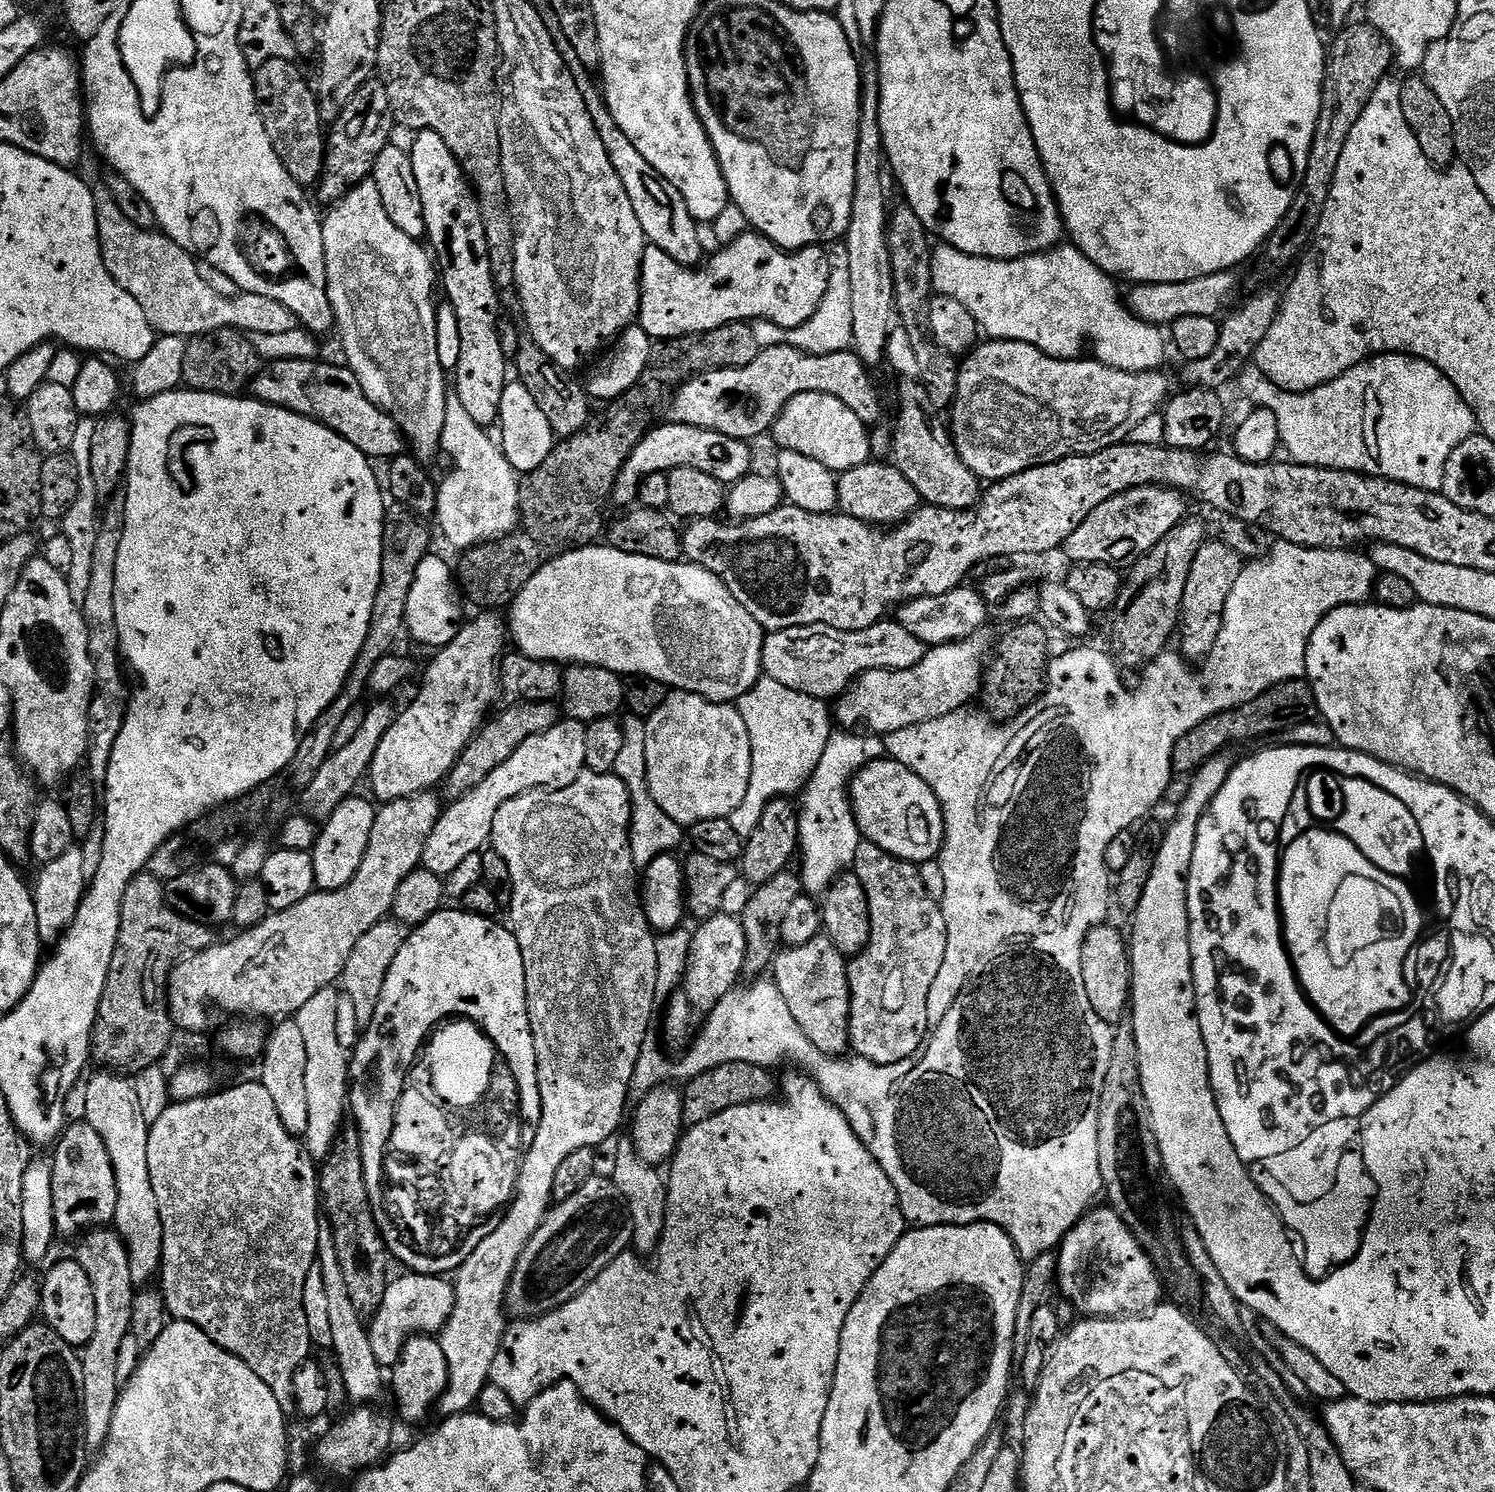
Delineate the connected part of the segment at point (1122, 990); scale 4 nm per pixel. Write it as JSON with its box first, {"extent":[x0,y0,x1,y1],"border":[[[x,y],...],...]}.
{"extent":[1082,922,1132,1025],"border":[[[1105,922],[1096,928],[1091,928],[1086,934],[1082,946],[1082,982],[1086,982],[1086,994],[1090,997],[1090,1006],[1094,1006],[1094,1014],[1102,1018],[1102,1022],[1117,1025],[1130,1008],[1132,994],[1132,961],[1130,959],[1130,944],[1116,928],[1111,928],[1111,923]]]}

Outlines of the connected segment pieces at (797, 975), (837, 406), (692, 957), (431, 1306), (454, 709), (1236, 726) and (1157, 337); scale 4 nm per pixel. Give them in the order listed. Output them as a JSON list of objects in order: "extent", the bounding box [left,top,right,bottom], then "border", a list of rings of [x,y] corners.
[{"extent":[774,934,852,1057],"border":[[[821,934],[802,946],[777,952],[774,979],[802,1034],[806,1034],[806,1038],[810,1038],[813,1046],[822,1050],[824,1056],[843,1057],[850,1048],[852,995],[848,981],[848,960],[836,949],[832,939],[827,934]]]},{"extent":[770,394,872,474],"border":[[[798,394],[773,421],[770,436],[776,439],[777,449],[806,454],[806,458],[822,462],[822,466],[837,474],[869,463],[872,456],[869,429],[850,406],[842,406],[842,402],[830,398],[830,394]]]},{"extent":[664,914,746,1050],"border":[[[723,914],[711,916],[709,920],[703,921],[697,928],[700,929],[695,929],[692,932],[692,945],[688,955],[688,968],[684,972],[683,985],[679,990],[673,992],[667,1001],[668,1013],[664,1016],[664,1036],[674,1047],[680,1048],[679,1050],[689,1047],[690,1041],[697,1035],[702,1021],[709,1012],[714,1010],[714,1006],[718,1006],[718,1002],[722,998],[726,998],[728,992],[733,991],[737,987],[738,981],[736,979],[742,976],[744,972],[746,934],[737,917]]]},{"extent":[368,1272,456,1367],"border":[[[406,1272],[389,1283],[383,1306],[376,1312],[368,1328],[374,1356],[378,1358],[381,1367],[395,1367],[400,1360],[401,1350],[404,1349],[405,1339],[421,1334],[439,1334],[448,1325],[456,1305],[456,1290],[442,1276],[422,1276]]]},{"extent":[366,614,506,801],"border":[[[480,614],[477,620],[469,619],[460,633],[433,655],[436,657],[428,669],[423,669],[424,681],[412,705],[401,711],[386,730],[368,768],[366,780],[372,783],[371,795],[377,801],[401,800],[435,789],[480,731],[496,688],[498,692],[498,665],[506,652],[506,624],[496,616],[499,615]]]},{"extent":[1172,679,1317,774],"border":[[[1307,679],[1275,684],[1270,690],[1258,694],[1258,698],[1237,708],[1214,714],[1206,718],[1206,722],[1194,726],[1194,730],[1190,730],[1190,734],[1186,734],[1176,744],[1172,755],[1172,771],[1176,774],[1197,772],[1210,757],[1221,755],[1231,744],[1248,744],[1251,740],[1264,740],[1279,732],[1284,734],[1303,724],[1313,723],[1317,716],[1316,699]]]},{"extent":[930,243,1166,372],"border":[[[941,243],[939,246],[933,247],[930,252],[930,265],[932,268],[932,287],[939,295],[949,296],[952,299],[958,299],[962,305],[974,316],[979,331],[985,337],[993,340],[1013,340],[1014,342],[1026,342],[1030,346],[1038,346],[1038,350],[1042,350],[1046,354],[1050,354],[1059,360],[1078,360],[1088,358],[1102,362],[1111,368],[1117,368],[1123,372],[1155,372],[1161,367],[1160,363],[1164,360],[1164,340],[1166,344],[1166,336],[1164,336],[1159,327],[1154,324],[1147,324],[1139,320],[1136,315],[1128,309],[1127,303],[1122,299],[1122,292],[1116,289],[1117,281],[1113,277],[1107,276],[1101,268],[1094,266],[1094,262],[1090,262],[1083,254],[1078,251],[1075,246],[1057,246],[1046,252],[1039,252],[1036,256],[1023,256],[1017,260],[991,260],[990,258],[982,258],[981,256],[967,256],[962,254],[958,249],[951,248],[949,244]]]}]

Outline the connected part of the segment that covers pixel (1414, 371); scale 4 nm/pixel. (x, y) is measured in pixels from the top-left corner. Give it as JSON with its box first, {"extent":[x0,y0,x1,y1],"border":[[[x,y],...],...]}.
{"extent":[1294,352,1478,492],"border":[[[1381,352],[1378,356],[1369,356],[1361,364],[1354,365],[1346,370],[1338,378],[1334,378],[1329,384],[1323,384],[1307,393],[1308,400],[1308,452],[1300,452],[1294,456],[1295,463],[1309,464],[1319,468],[1338,468],[1342,472],[1363,472],[1365,476],[1381,476],[1394,482],[1409,484],[1415,488],[1421,488],[1427,492],[1440,492],[1444,486],[1444,467],[1450,458],[1450,454],[1466,438],[1470,438],[1478,428],[1476,415],[1470,410],[1470,406],[1458,394],[1454,382],[1438,370],[1430,362],[1420,360],[1416,356],[1405,356],[1403,352]]]}

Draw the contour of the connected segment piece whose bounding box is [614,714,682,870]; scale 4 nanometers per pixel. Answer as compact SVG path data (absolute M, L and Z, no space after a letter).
M631 714L625 715L625 717L622 720L624 745L618 754L614 774L624 783L630 794L632 803L632 831L628 834L630 850L632 851L632 861L636 864L637 869L643 870L648 867L650 862L654 862L654 858L667 856L677 851L675 848L680 844L680 836L682 840L682 826L665 814L662 806L658 806L658 802L654 802L648 789L645 721L641 717Z

